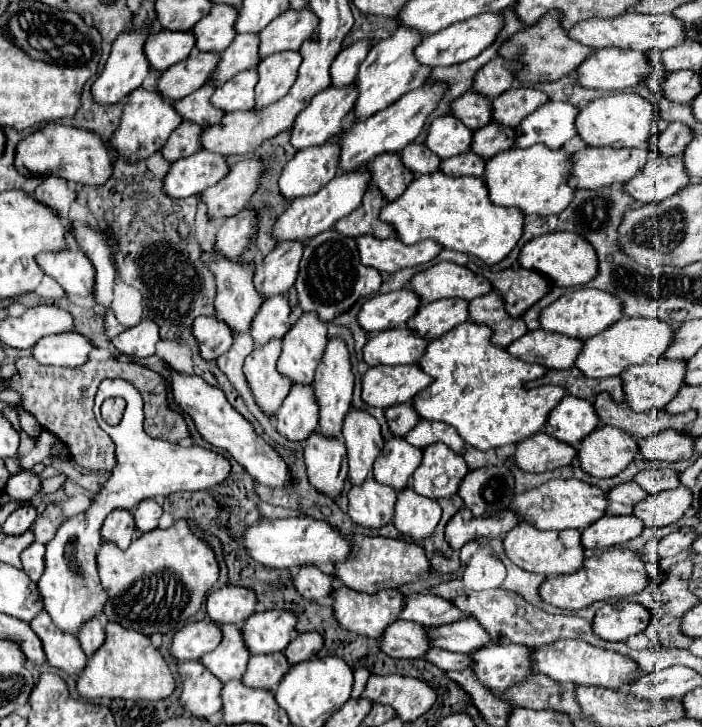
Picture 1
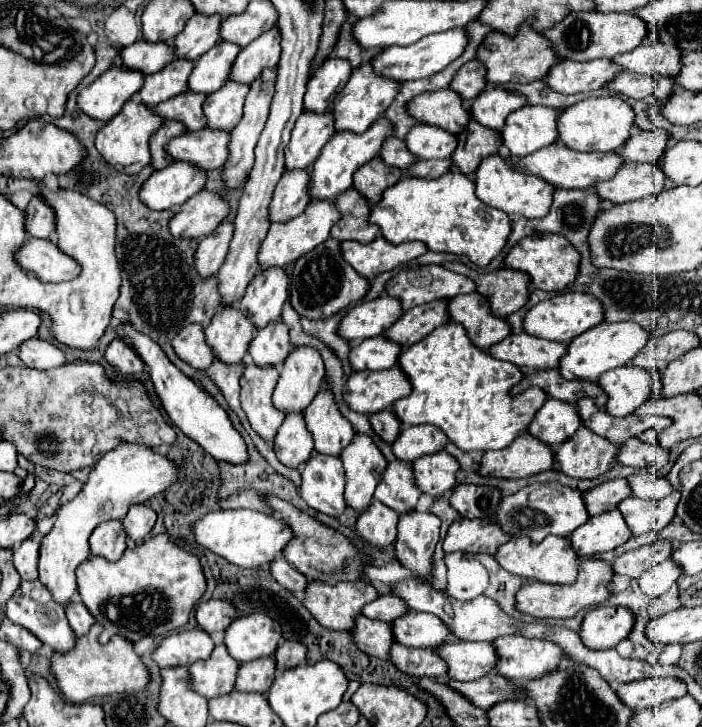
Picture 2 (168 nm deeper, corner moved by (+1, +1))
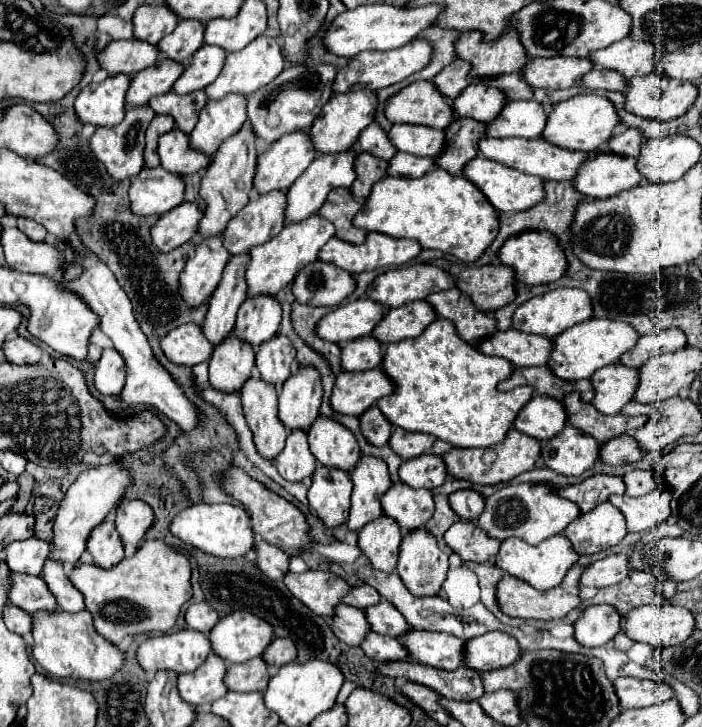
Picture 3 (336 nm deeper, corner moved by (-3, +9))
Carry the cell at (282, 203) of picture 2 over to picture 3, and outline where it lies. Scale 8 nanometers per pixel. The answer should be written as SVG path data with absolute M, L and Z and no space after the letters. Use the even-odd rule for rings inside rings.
M285 192L253 198L223 230L223 246L231 256L247 254L253 246L269 242L283 230Z

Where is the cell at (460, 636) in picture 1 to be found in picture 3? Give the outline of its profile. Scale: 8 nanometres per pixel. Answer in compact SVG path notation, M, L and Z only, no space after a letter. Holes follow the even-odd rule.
M381 600L371 608L365 608L365 618L371 630L377 634L387 634L397 638L397 636L403 636L407 630L411 630L409 624L401 620L401 614L397 612L397 608L391 608L391 604L385 604L385 600Z

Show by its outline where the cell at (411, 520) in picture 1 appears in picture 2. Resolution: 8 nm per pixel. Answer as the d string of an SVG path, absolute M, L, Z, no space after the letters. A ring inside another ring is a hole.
M405 512L399 516L399 532L395 540L399 562L415 570L419 580L429 580L431 556L439 540L441 520L431 512Z

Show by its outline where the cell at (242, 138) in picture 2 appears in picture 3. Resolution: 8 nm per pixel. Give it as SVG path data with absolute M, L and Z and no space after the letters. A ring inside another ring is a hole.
M245 126L237 136L231 136L221 144L217 150L217 156L213 158L213 164L205 170L199 194L205 200L203 218L197 226L197 238L211 238L225 230L225 224L249 202L249 192L253 188L253 164L257 164L257 150L253 134L249 132L249 126Z

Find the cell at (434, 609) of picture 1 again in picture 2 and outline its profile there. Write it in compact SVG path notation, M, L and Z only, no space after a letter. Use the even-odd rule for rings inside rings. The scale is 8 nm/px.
M391 594L391 596L379 596L373 604L367 604L363 616L393 622L393 620L397 620L409 612L411 612L411 608L405 604L405 600Z

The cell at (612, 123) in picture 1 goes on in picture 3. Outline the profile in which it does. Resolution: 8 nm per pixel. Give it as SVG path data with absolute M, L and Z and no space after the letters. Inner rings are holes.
M579 94L553 106L553 110L547 116L547 124L543 128L541 138L565 150L577 148L575 152L595 152L601 144L605 144L611 138L617 122L617 112L613 112L613 104L609 104L609 100L595 94Z

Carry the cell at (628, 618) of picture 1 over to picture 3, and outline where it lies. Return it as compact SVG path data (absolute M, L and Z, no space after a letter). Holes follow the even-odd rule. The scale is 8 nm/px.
M587 606L573 624L575 640L585 648L603 646L621 630L621 616L613 606Z

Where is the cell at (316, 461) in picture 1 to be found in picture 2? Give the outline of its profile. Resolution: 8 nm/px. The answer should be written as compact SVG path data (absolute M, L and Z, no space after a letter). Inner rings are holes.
M313 452L303 464L301 478L299 494L311 508L329 516L339 516L345 510L345 470L341 458Z

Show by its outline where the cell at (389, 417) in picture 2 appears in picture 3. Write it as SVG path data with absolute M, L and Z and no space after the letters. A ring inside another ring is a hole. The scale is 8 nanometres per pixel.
M371 406L365 414L359 416L359 426L369 444L385 446L389 442L391 424L385 420L385 416L381 416L381 412L377 412L377 406Z

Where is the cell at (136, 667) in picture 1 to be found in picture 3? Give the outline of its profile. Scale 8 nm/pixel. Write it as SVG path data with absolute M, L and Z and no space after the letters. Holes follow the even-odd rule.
M83 610L77 614L69 612L37 612L31 616L33 622L33 658L55 678L67 680L71 674L77 674L81 680L105 680L105 676L113 676L117 668L123 664L123 652L109 644L97 630L93 628L91 612Z

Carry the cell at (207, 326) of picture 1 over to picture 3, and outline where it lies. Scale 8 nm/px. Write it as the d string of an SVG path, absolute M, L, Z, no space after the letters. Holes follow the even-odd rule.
M183 324L171 330L161 338L159 346L169 362L187 368L209 360L213 352L213 348L205 344L205 336L201 336L201 328L197 324Z

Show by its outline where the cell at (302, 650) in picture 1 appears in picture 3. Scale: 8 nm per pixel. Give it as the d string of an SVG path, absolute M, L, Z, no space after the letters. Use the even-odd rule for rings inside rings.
M275 638L271 640L271 644L267 646L267 650L263 652L263 660L269 668L279 668L283 664L289 664L297 658L297 648L293 648L291 640L285 638Z

